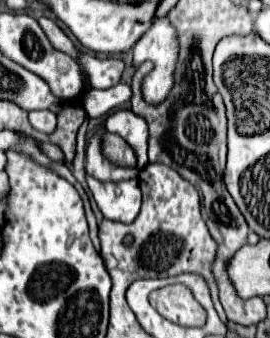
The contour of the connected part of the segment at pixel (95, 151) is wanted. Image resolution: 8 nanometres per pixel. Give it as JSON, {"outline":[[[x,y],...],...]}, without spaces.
{"outline":[[[99,131],[89,147],[87,147],[87,161],[85,161],[85,169],[89,175],[93,175],[99,181],[123,181],[123,179],[131,179],[137,177],[137,169],[125,169],[125,167],[117,167],[111,161],[107,161],[101,153],[101,135],[103,131]]]}

